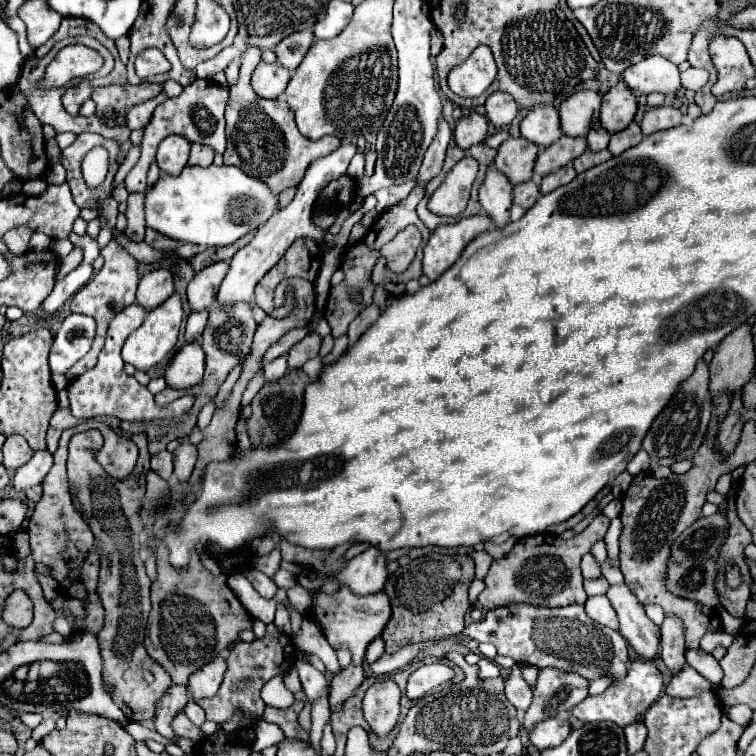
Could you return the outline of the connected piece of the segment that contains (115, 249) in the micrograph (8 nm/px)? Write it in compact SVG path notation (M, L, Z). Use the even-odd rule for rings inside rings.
M112 238L102 250L100 250L100 256L104 258L104 266L102 270L72 298L72 312L82 312L82 314L88 314L88 316L94 316L96 322L98 322L98 334L94 338L94 344L90 348L90 352L80 358L76 362L76 366L66 374L70 380L84 374L86 370L94 368L96 364L96 358L104 346L104 338L106 338L106 330L108 330L108 324L112 320L112 316L116 316L116 310L124 310L126 306L130 306L134 302L134 296L136 296L136 286L138 286L138 262L128 254L124 252L124 248L120 248L120 244L116 244L116 240Z

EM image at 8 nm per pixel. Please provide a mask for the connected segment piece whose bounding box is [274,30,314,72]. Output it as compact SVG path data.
M302 30L302 32L294 32L292 36L284 38L280 44L274 46L274 52L278 56L278 62L288 68L290 72L294 72L294 68L302 62L302 58L306 56L308 48L312 46L314 34L312 30Z

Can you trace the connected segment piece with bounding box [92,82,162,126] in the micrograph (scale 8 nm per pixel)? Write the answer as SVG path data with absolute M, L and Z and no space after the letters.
M142 82L136 86L132 84L100 86L92 90L92 100L96 102L96 114L104 122L114 126L114 124L126 124L124 114L128 106L156 98L160 90L162 90L160 84L150 84L150 82Z

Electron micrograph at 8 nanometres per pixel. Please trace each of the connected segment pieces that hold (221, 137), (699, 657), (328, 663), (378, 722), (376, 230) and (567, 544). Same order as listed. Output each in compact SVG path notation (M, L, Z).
M196 78L194 84L186 86L182 90L180 96L166 100L164 104L160 104L154 110L154 116L150 120L150 124L146 126L144 132L144 140L142 140L142 154L140 160L136 162L136 166L130 170L130 174L126 176L126 188L128 192L146 192L146 172L150 168L150 164L156 158L156 148L158 144L172 134L184 136L186 140L190 140L192 144L204 144L214 148L214 152L224 152L226 148L226 134L224 134L224 108L228 102L228 88L216 86L212 80L202 80Z
M688 650L686 652L686 662L696 670L700 672L708 682L712 682L712 686L720 686L720 680L722 680L722 668L718 664L718 660L704 652L704 650Z
M308 616L302 618L302 626L294 634L294 640L296 640L296 648L300 652L316 654L324 662L326 670L330 670L332 674L340 672L340 664L338 664L334 648L328 644L328 640L324 640L324 634L320 632L320 626L312 624L312 620L308 620Z
M390 678L374 682L364 696L364 718L384 738L396 725L401 712L401 691Z
M414 188L406 200L386 210L378 222L368 230L364 242L368 242L370 248L382 248L384 242L390 242L400 230L404 230L410 224L416 224L422 232L422 238L428 240L430 230L422 224L422 220L416 214L416 206L420 202L420 188Z
M598 514L592 524L570 540L562 540L554 534L538 534L530 538L522 538L510 550L508 556L494 560L484 578L486 588L478 596L478 602L486 608L502 608L510 604L536 604L536 606L570 606L570 604L584 604L586 592L582 588L582 574L580 574L580 558L590 552L592 544L606 534L610 520L604 514Z

